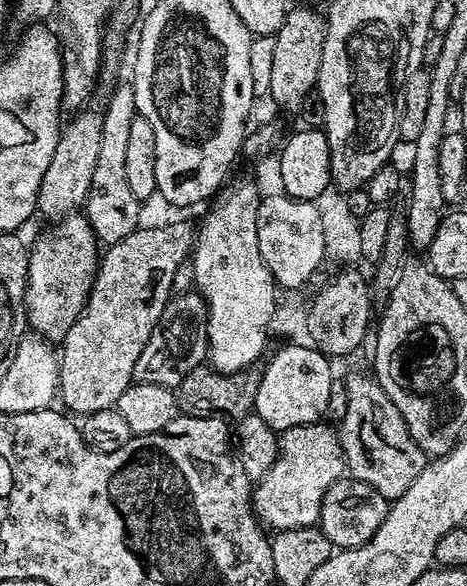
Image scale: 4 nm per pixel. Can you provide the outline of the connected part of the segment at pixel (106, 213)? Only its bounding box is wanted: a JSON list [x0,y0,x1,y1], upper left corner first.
[84,83,140,246]

